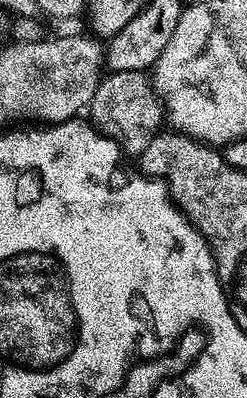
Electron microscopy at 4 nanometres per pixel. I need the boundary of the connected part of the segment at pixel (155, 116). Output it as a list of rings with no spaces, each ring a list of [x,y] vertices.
[[[114,70],[105,73],[94,92],[92,103],[86,108],[86,114],[92,125],[107,138],[112,138],[125,155],[139,156],[142,148],[150,144],[162,126],[161,107],[154,97],[149,75],[143,70]]]

